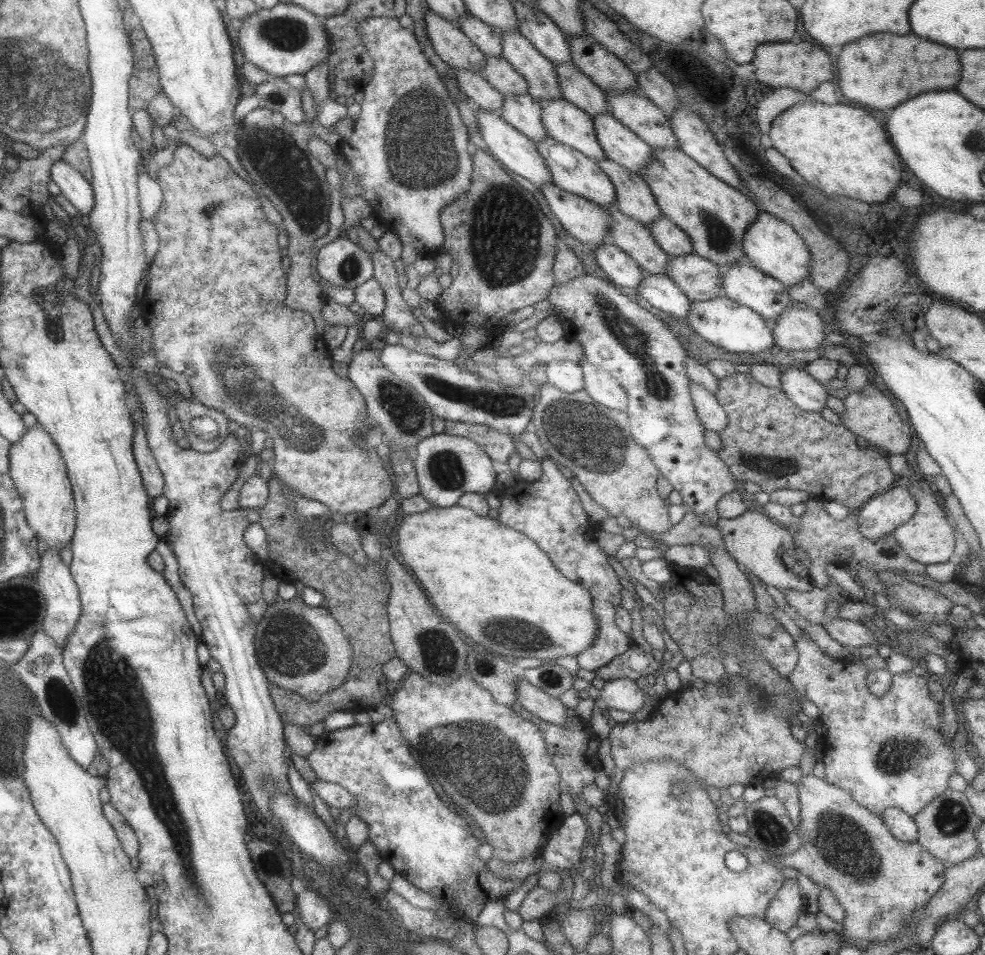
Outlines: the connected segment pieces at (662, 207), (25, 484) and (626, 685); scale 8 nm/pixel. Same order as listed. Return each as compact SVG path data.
M651 147L651 150L650 159L641 168L640 178L651 190L660 212L690 238L692 252L707 258L722 269L745 259L741 248L742 234L756 219L759 212L749 195L744 195L739 190L735 190L733 186L728 186L725 182L714 178L705 168L701 168L702 166L699 166L697 162L679 149Z
M39 424L25 429L17 442L10 443L8 457L8 475L13 481L22 500L23 515L27 526L35 533L35 538L40 540L41 548L55 550L59 554L63 546L67 546L72 540L75 529L75 507L73 502L72 488L67 476L67 469L59 449L54 445L53 439L42 429Z
M616 678L606 681L599 690L598 696L606 703L607 708L637 712L643 706L646 692L639 689L634 680Z

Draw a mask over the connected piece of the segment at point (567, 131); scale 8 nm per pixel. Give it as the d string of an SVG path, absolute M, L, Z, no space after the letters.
M540 100L541 122L545 132L563 145L570 146L587 158L607 159L595 138L592 118L577 106L561 100Z

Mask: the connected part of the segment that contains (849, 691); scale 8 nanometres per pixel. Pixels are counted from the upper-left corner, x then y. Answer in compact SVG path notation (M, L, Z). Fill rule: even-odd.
M804 632L794 643L797 664L786 678L799 697L804 696L817 706L817 719L820 724L825 724L827 752L821 761L824 779L829 784L843 789L857 805L879 816L885 809L893 807L912 817L948 788L950 775L955 772L955 753L949 745L950 740L941 733L943 708L941 702L934 701L928 693L927 675L918 676L911 671L897 673L887 692L877 696L867 690L865 683L870 670L886 669L885 659L881 656L861 657L859 662L834 659Z

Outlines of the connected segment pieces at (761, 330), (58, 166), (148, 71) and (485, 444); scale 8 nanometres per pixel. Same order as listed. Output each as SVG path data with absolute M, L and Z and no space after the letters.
M723 294L704 301L691 301L685 315L688 326L707 342L730 353L758 353L775 345L771 326L757 312Z
M57 159L52 165L49 170L50 180L59 187L60 194L78 210L78 218L83 221L94 201L90 182L63 159Z
M140 25L130 27L129 43L133 47L134 68L128 81L128 109L146 111L151 99L163 96L158 82L158 70L152 48Z
M445 421L444 432L450 435L470 438L480 446L491 460L507 463L509 454L516 451L513 435L503 434L482 424L468 422Z

